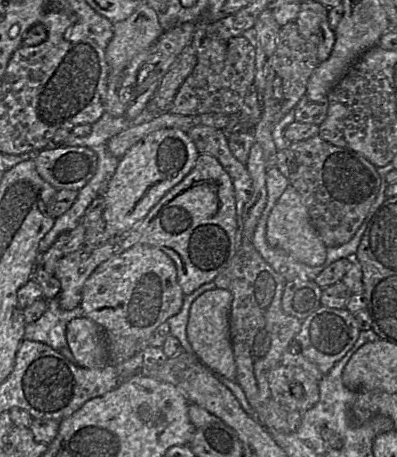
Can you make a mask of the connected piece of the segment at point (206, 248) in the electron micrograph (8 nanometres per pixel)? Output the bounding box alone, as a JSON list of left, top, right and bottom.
[117,154,236,295]

